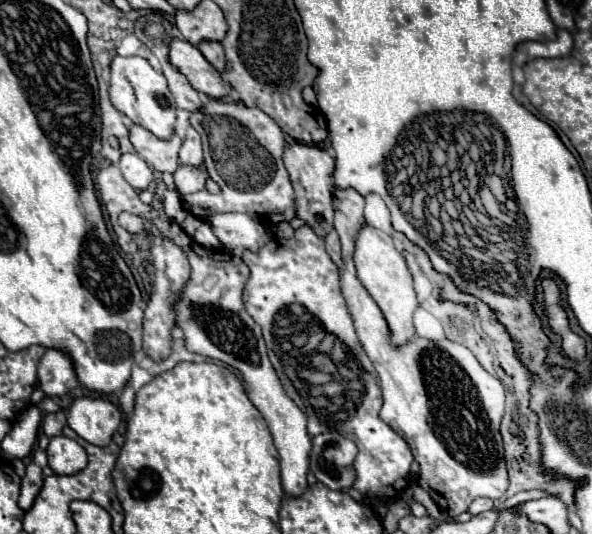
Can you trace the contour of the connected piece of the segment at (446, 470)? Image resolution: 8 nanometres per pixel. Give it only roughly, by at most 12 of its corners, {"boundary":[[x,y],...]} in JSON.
{"boundary":[[334,189],[342,297],[380,419],[450,517],[508,489],[502,383],[470,349],[390,345],[352,261],[364,197]]}

